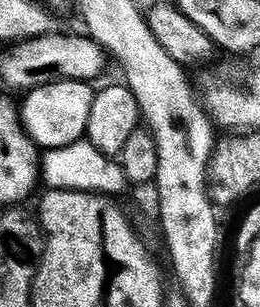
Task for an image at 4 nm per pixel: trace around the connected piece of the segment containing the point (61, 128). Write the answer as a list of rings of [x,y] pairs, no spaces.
[[[57,81],[30,90],[22,100],[19,112],[25,132],[41,149],[58,149],[82,140],[88,132],[91,107],[96,90],[84,81]]]

